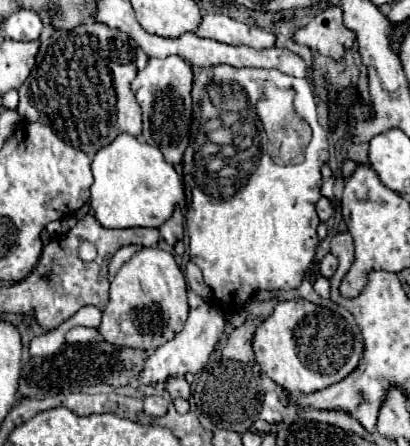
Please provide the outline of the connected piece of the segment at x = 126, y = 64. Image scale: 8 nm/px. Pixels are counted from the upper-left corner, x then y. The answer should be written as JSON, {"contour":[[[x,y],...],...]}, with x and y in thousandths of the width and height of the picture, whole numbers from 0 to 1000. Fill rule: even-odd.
{"contour":[[[207,49],[178,67],[134,67],[134,76],[100,94],[90,143],[71,166],[71,179],[46,197],[46,260],[61,274],[100,274],[134,283],[129,296],[163,323],[198,332],[212,350],[232,350],[246,332],[271,323],[290,300],[310,296],[339,305],[346,296],[344,238],[320,206],[320,179],[334,166],[324,143],[324,94],[310,76],[280,72],[256,54]]]}

